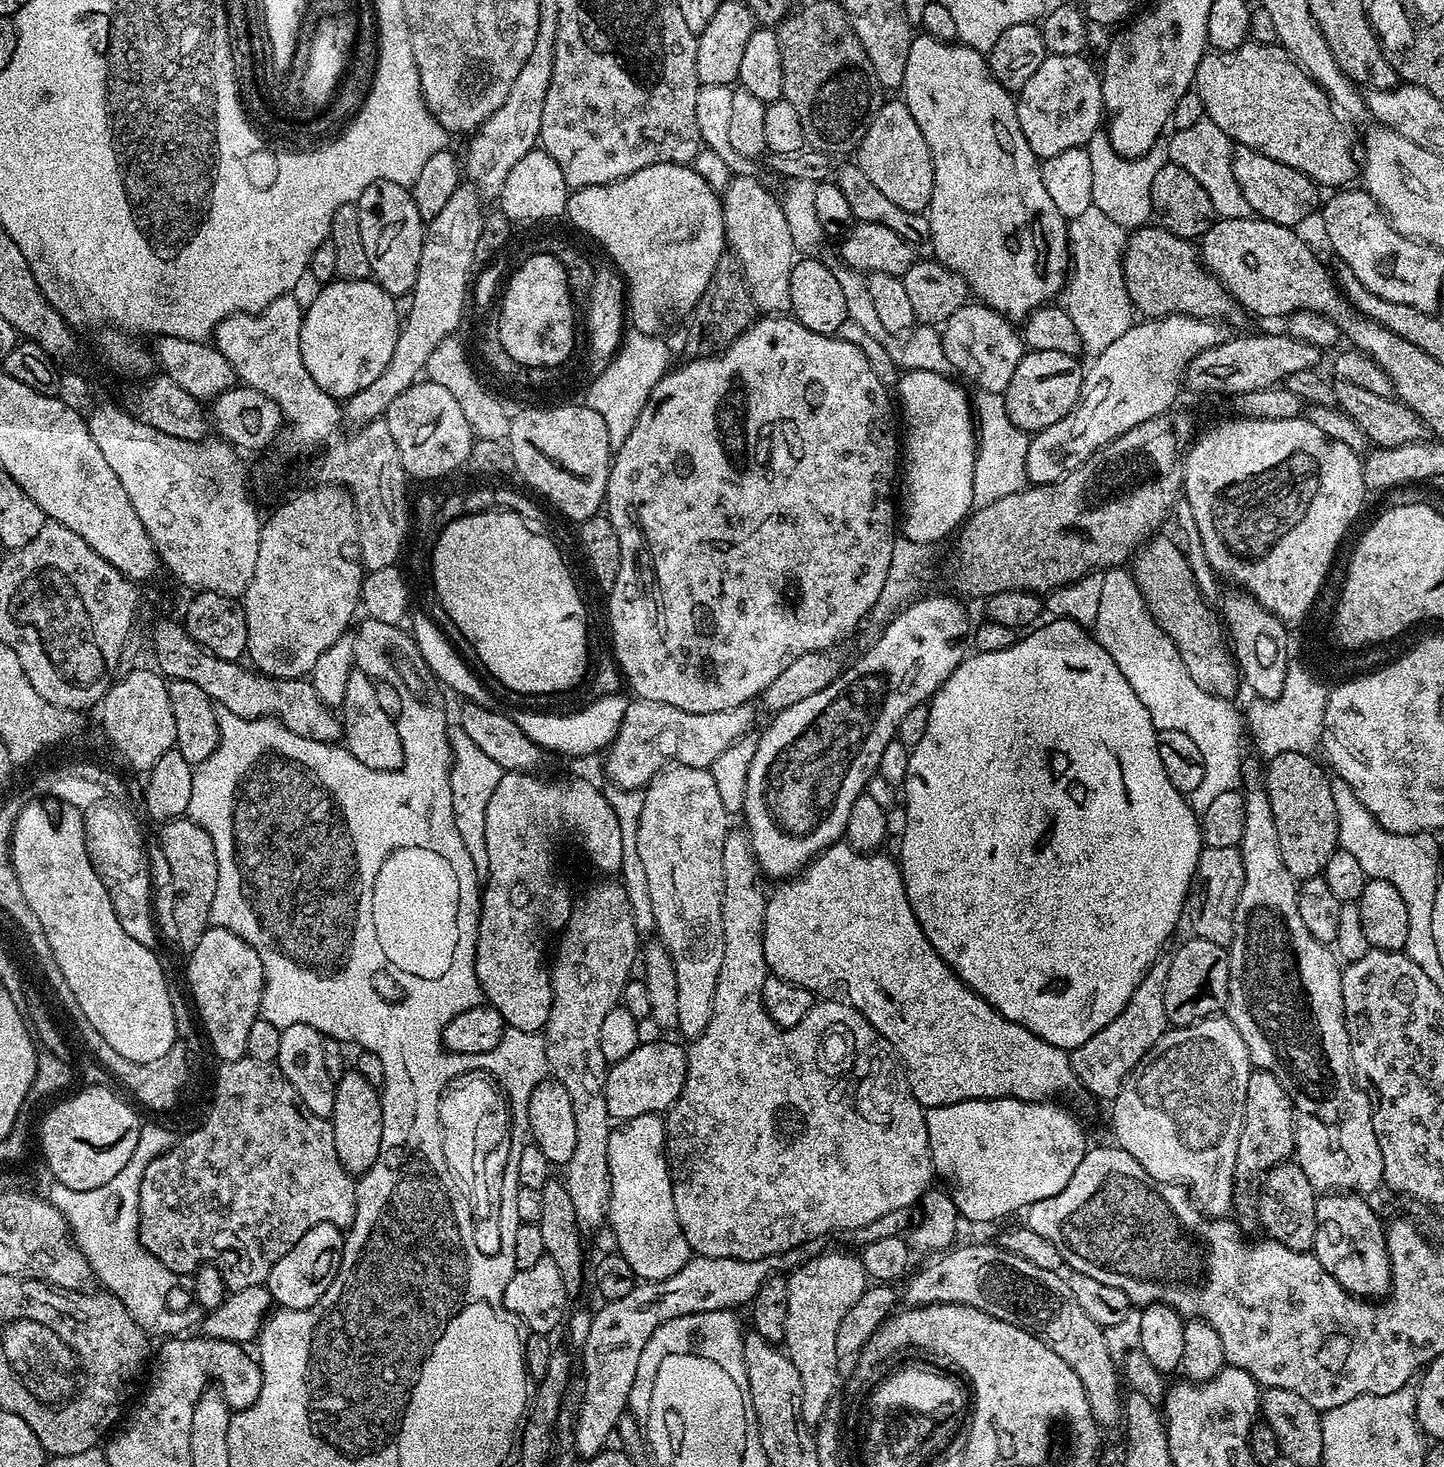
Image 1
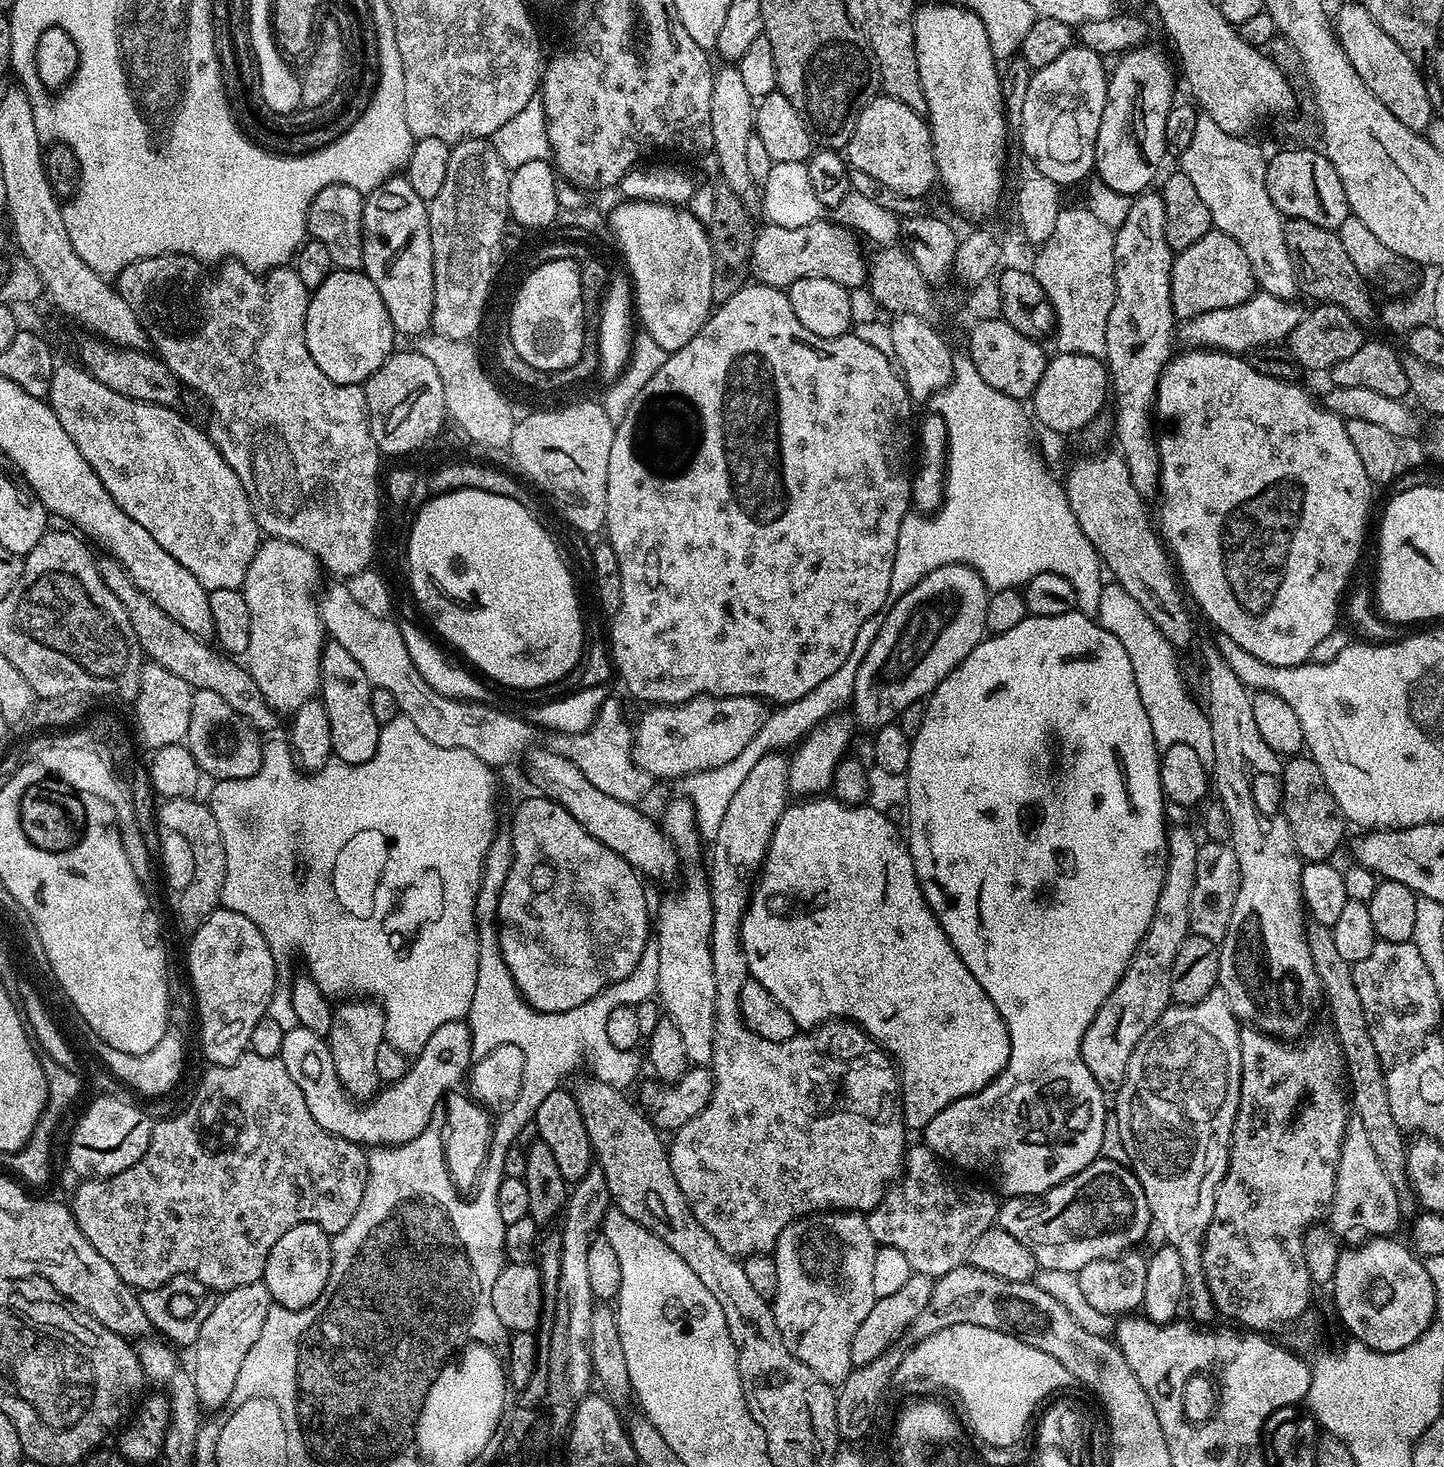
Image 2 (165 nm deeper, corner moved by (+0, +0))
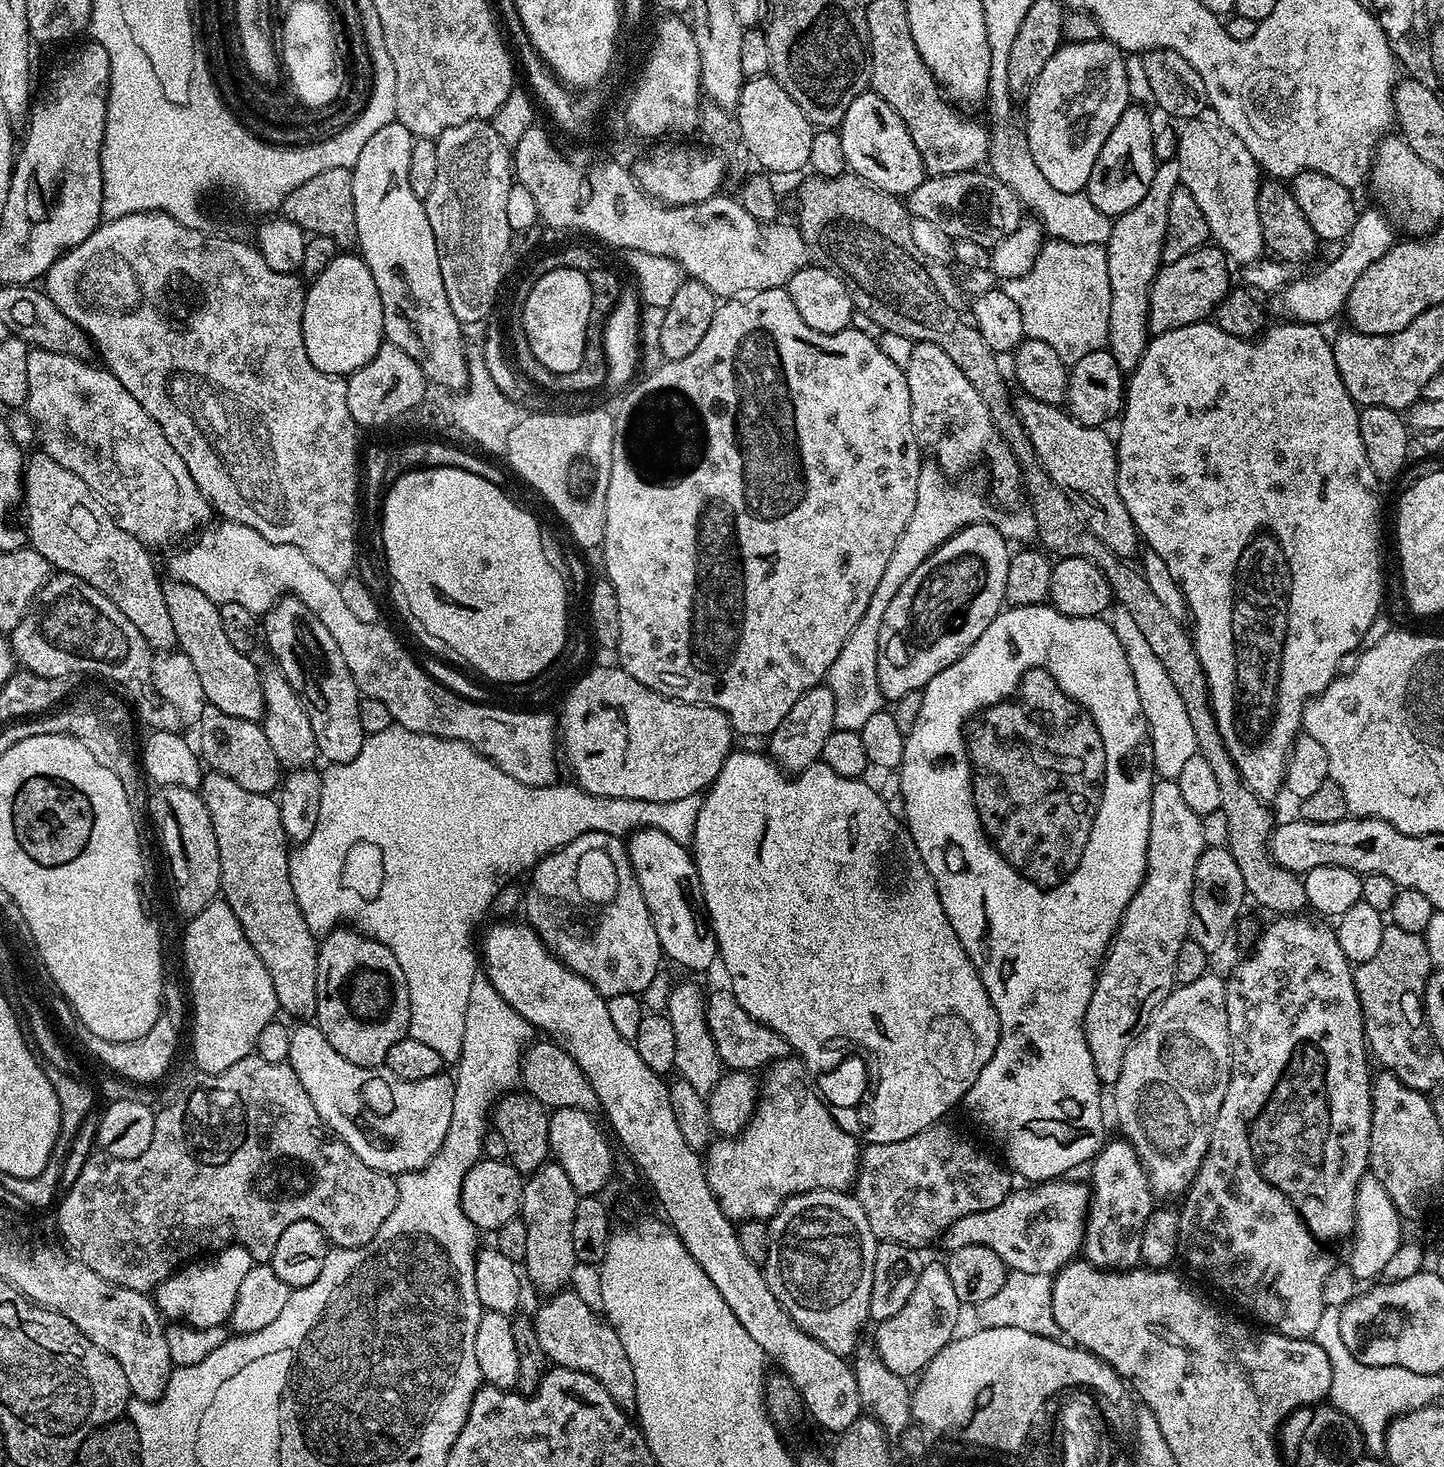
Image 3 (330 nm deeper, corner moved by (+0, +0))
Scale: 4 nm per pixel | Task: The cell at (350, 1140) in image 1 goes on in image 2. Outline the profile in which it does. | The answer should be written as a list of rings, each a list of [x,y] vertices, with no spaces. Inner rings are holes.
[[[348,998],[335,1005],[330,1034],[326,1037],[334,1070],[338,1070],[340,1084],[348,1095],[364,1102],[367,1096],[375,1097],[382,1085],[378,1078],[376,1059],[378,1046],[385,1043],[384,1009],[368,998]]]

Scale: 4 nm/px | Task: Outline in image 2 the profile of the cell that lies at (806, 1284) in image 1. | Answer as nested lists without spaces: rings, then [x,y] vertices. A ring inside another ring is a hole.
[[[829,1210],[813,1212],[800,1217],[782,1234],[778,1234],[778,1242],[774,1249],[778,1266],[778,1290],[776,1297],[770,1301],[772,1313],[778,1322],[778,1334],[782,1334],[782,1342],[822,1382],[833,1386],[844,1383],[844,1379],[853,1370],[850,1358],[850,1342],[854,1342],[854,1334],[858,1326],[862,1326],[862,1318],[874,1310],[877,1298],[873,1287],[873,1263],[877,1250],[877,1242],[870,1234],[867,1219],[859,1212]]]

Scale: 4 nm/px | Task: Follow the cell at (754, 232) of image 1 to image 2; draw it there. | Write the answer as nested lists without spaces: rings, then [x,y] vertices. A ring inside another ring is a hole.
[[[720,66],[715,69],[710,94],[710,131],[714,134],[712,152],[716,164],[724,175],[723,187],[734,190],[738,198],[752,206],[761,199],[761,189],[750,175],[746,159],[746,142],[754,135],[754,97],[742,82],[739,67]],[[724,67],[724,68],[720,68]]]

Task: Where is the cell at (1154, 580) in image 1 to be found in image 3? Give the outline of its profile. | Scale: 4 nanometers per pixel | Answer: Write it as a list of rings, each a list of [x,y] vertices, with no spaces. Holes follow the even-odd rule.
[[[1017,395],[1014,407],[1030,438],[1030,446],[1034,446],[1034,454],[1046,474],[1050,474],[1058,490],[1066,494],[1086,526],[1116,556],[1135,557],[1138,552],[1138,533],[1118,494],[1116,445],[1113,437],[1107,436],[1103,427],[1091,428],[1079,424],[1063,407],[1038,402],[1033,396]]]

